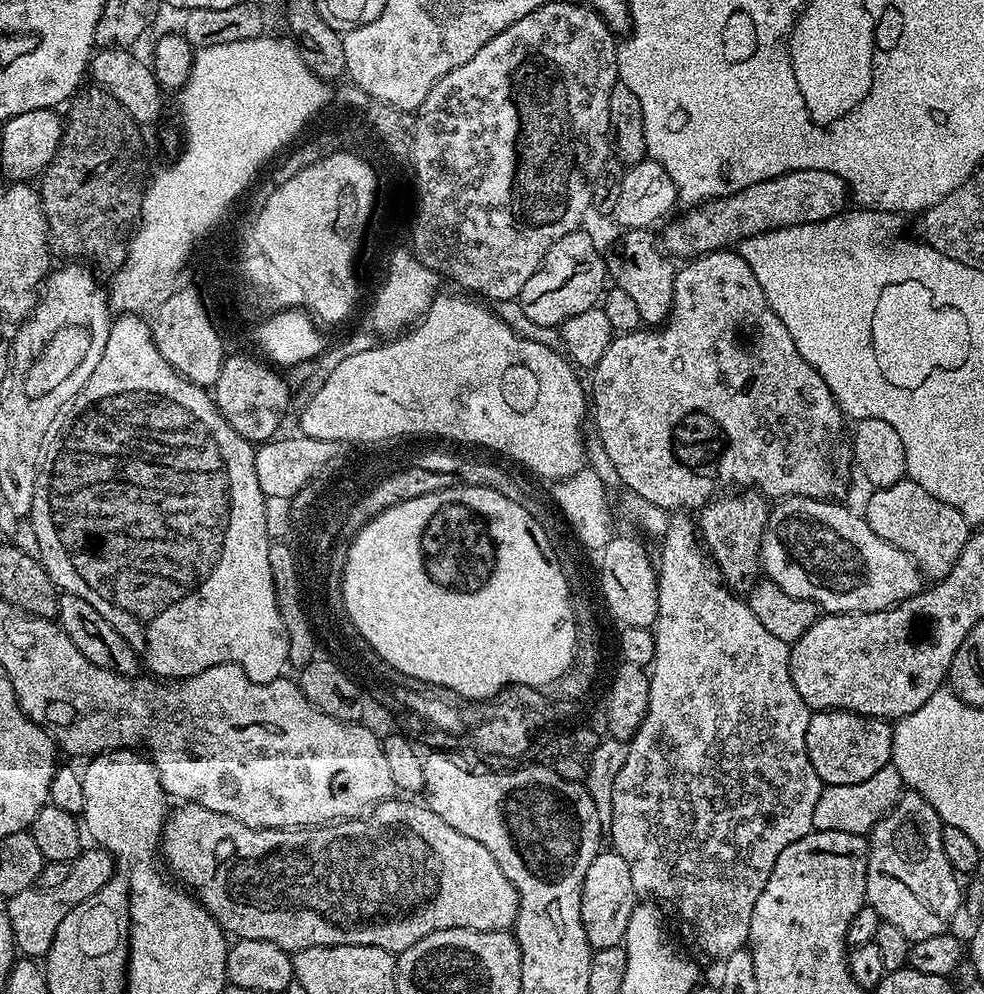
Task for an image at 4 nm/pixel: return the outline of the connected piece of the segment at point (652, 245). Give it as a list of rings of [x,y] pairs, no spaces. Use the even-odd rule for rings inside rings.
[[[648,228],[621,231],[621,236],[609,246],[608,252],[606,248],[606,276],[615,287],[626,290],[645,325],[660,326],[668,319],[672,309],[678,268],[671,264],[673,261],[662,251],[657,237],[655,240],[650,233]]]

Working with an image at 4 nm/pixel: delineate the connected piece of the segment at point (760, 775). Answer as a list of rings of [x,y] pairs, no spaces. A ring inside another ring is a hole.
[[[673,515],[662,537],[664,545],[660,548],[660,560],[658,556],[656,578],[658,614],[652,634],[654,658],[648,672],[650,702],[642,726],[628,741],[629,754],[626,762],[614,778],[611,847],[619,856],[626,858],[626,866],[630,866],[630,878],[634,878],[637,893],[644,895],[645,892],[648,895],[645,897],[661,905],[669,904],[688,923],[697,946],[706,955],[723,960],[747,945],[754,902],[758,902],[758,894],[762,894],[766,878],[770,878],[770,870],[774,870],[774,862],[778,862],[778,854],[782,854],[782,850],[786,850],[790,842],[798,842],[798,838],[813,831],[814,806],[818,806],[822,781],[818,778],[814,766],[810,766],[810,758],[806,754],[806,726],[810,726],[813,709],[809,708],[806,702],[802,702],[802,696],[798,694],[798,690],[794,690],[788,661],[790,645],[782,642],[782,638],[774,638],[774,634],[770,634],[770,630],[766,630],[766,626],[758,622],[750,606],[724,583],[719,568],[712,563],[712,557],[700,543],[697,525],[693,521],[691,524],[684,516],[687,515]]]

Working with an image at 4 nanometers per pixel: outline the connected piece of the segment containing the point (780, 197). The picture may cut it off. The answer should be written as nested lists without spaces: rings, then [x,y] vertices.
[[[826,170],[787,172],[703,206],[689,207],[685,216],[678,217],[665,230],[662,244],[673,257],[683,258],[728,250],[739,245],[741,240],[749,240],[751,236],[763,232],[773,232],[795,224],[813,224],[838,216],[845,211],[844,199],[847,201],[849,196],[850,189],[842,178],[838,178],[838,174],[830,174]]]

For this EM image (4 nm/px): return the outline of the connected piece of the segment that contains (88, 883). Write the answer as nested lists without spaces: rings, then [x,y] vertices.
[[[99,846],[85,847],[80,853],[80,857],[71,861],[65,881],[53,888],[41,888],[33,886],[22,890],[22,894],[11,897],[7,901],[8,917],[12,927],[12,937],[16,939],[17,949],[28,958],[47,957],[50,946],[54,942],[56,928],[86,898],[98,894],[106,882],[110,882],[114,871],[114,861],[112,855]]]

